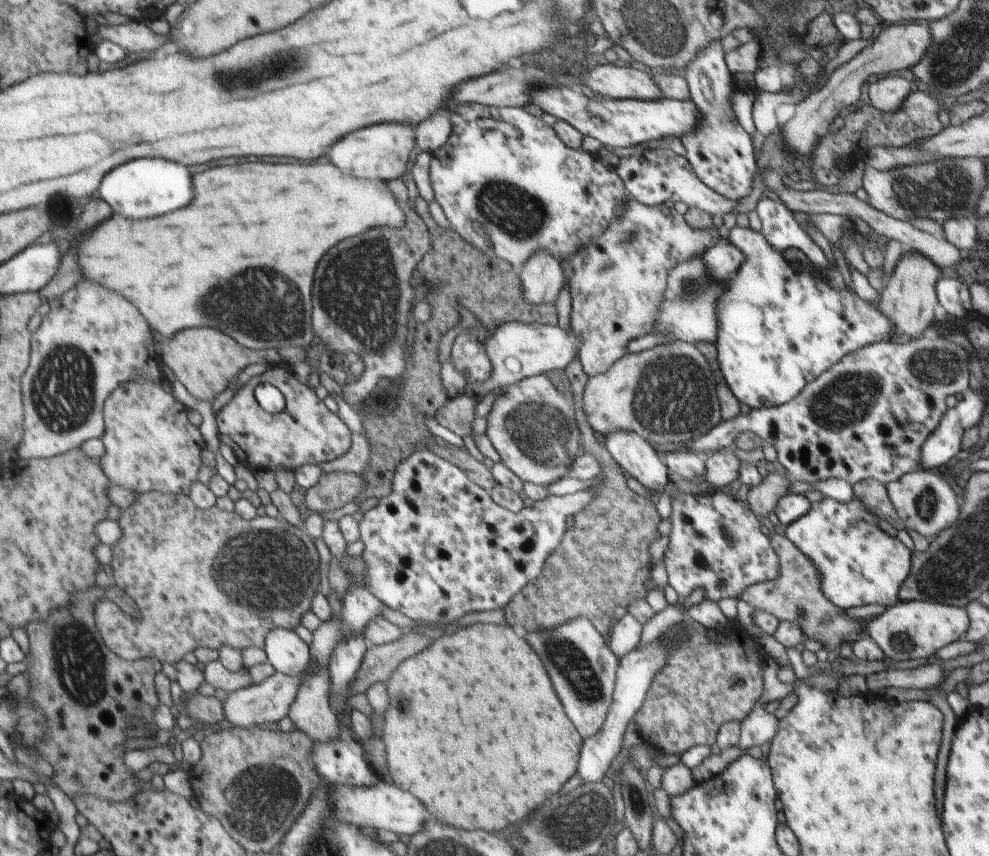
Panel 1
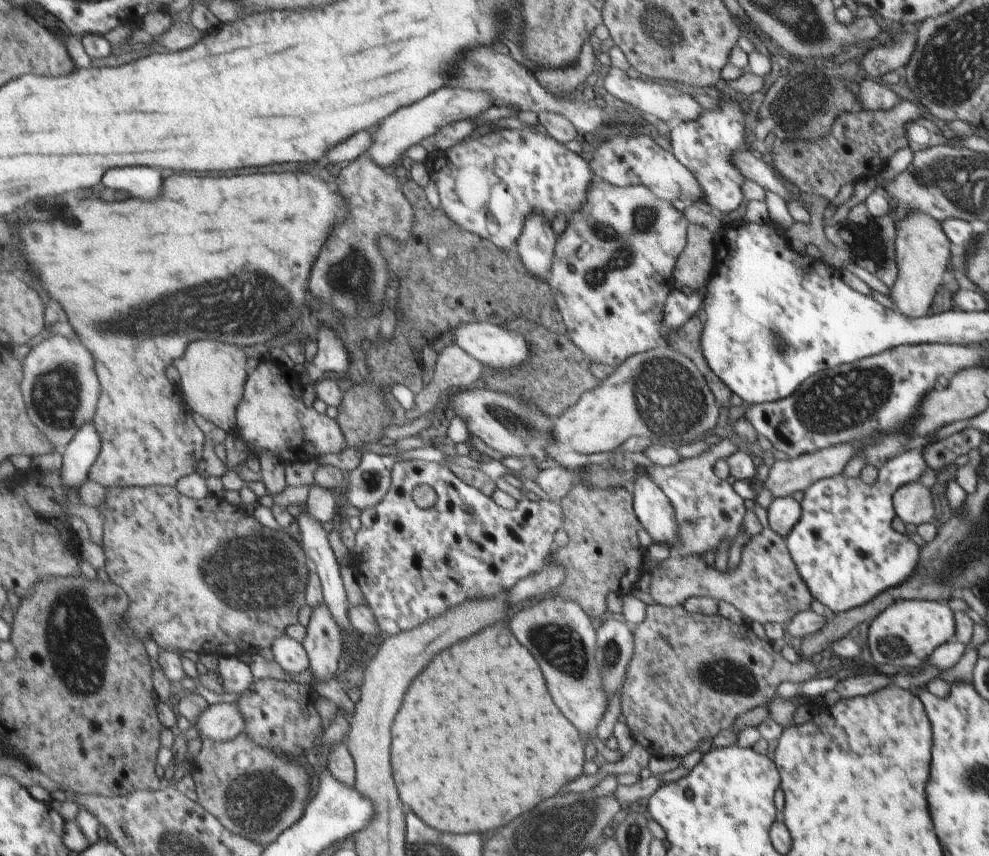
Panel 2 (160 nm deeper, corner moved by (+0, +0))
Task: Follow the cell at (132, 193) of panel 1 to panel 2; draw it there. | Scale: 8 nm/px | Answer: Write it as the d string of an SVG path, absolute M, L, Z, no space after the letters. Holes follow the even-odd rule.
M136 166L136 168L116 168L108 172L104 178L104 184L118 190L128 190L136 198L154 200L162 194L164 188L164 176L158 170L152 170L148 166Z

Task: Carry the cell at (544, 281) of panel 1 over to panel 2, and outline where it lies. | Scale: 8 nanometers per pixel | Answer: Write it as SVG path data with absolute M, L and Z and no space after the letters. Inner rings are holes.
M531 212L524 221L515 246L520 248L524 264L545 279L551 267L556 240L551 224L538 213Z

